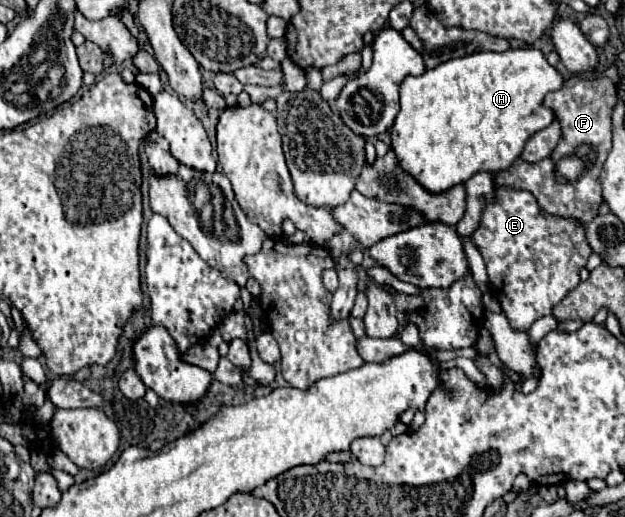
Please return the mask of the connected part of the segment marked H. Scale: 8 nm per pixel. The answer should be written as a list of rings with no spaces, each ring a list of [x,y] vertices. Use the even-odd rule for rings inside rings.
[[[509,48],[505,52],[475,52],[463,58],[453,58],[447,60],[439,66],[435,66],[433,70],[427,70],[421,76],[407,76],[403,80],[401,86],[401,112],[397,114],[397,120],[391,128],[391,148],[397,152],[397,160],[401,160],[401,168],[405,168],[419,184],[425,184],[425,188],[429,188],[429,192],[445,192],[449,190],[453,184],[463,184],[465,180],[469,180],[469,176],[477,174],[477,172],[499,172],[499,170],[507,170],[515,158],[519,158],[519,154],[523,152],[525,142],[539,130],[547,128],[553,120],[555,114],[551,108],[543,106],[543,98],[561,88],[563,86],[563,76],[547,62],[545,54],[537,48]]]

